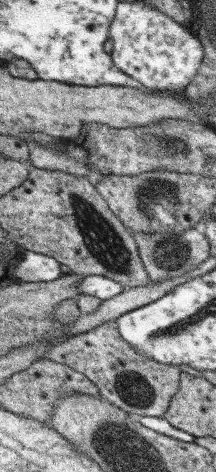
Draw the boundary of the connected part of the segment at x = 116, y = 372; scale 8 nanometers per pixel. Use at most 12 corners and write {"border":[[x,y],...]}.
{"border":[[114,322],[52,346],[132,418],[162,418],[178,366],[138,354]]}

